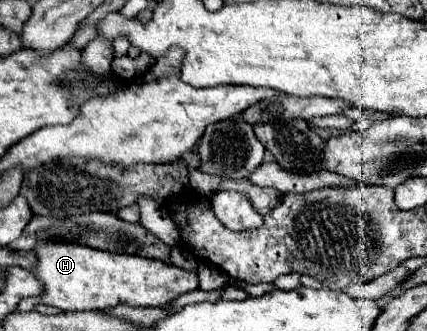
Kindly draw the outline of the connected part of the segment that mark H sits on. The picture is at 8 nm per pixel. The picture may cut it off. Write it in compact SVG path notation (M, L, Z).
M38 241L36 247L38 255L38 267L34 275L44 283L44 295L42 297L28 297L18 303L18 311L32 311L36 303L54 305L62 311L104 311L116 305L130 305L130 307L162 307L180 297L182 293L198 289L198 275L194 271L186 271L168 263L162 263L158 259L142 259L138 255L116 255L108 251L90 249L84 245L74 243L56 243L56 241Z

